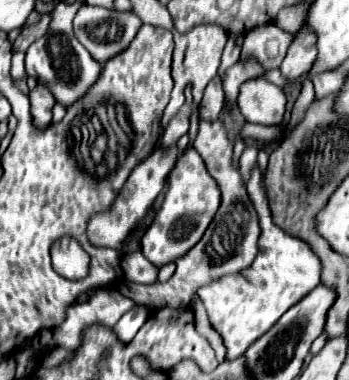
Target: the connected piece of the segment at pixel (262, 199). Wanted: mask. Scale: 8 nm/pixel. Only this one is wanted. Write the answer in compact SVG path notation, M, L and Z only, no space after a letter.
M258 166L254 168L246 188L262 228L258 240L260 252L256 260L248 268L244 268L244 272L222 276L210 286L202 286L198 290L198 296L206 306L212 326L224 340L228 360L240 358L246 348L262 334L266 334L290 306L300 302L308 292L312 292L320 284L320 260L316 258L312 248L308 248L306 242L286 234L272 222L266 190L260 184Z

